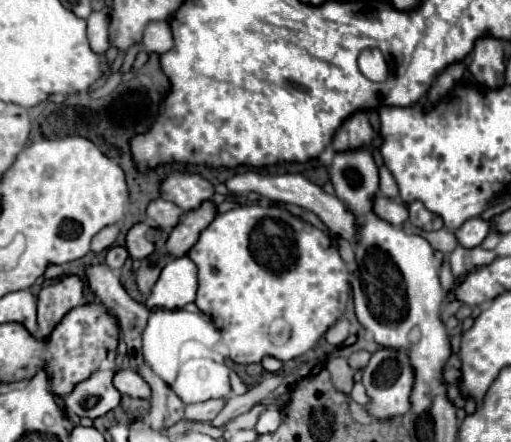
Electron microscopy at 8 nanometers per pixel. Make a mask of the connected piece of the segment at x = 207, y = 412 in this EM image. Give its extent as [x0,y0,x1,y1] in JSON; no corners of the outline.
[185,398,227,422]

